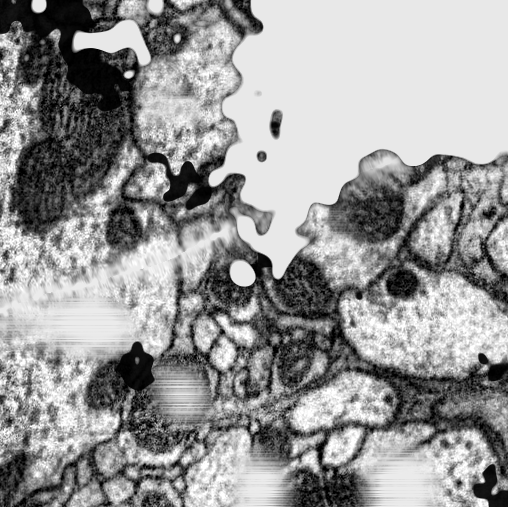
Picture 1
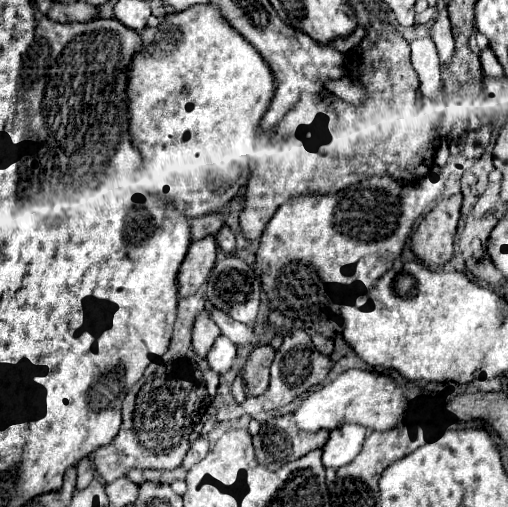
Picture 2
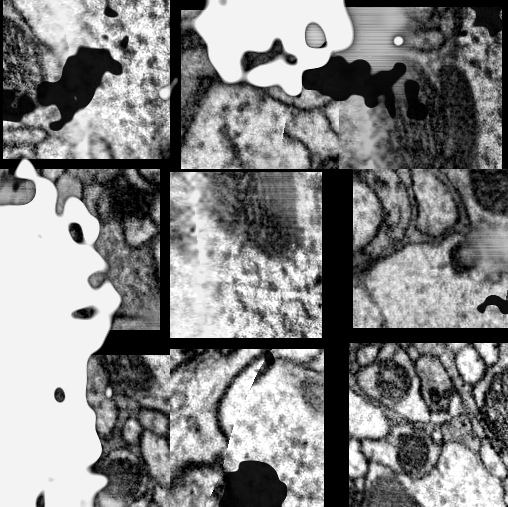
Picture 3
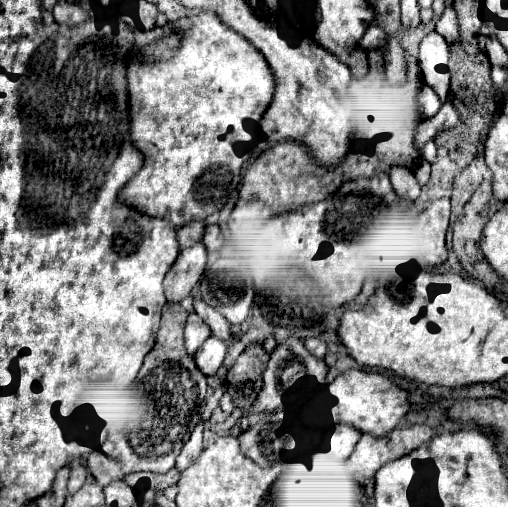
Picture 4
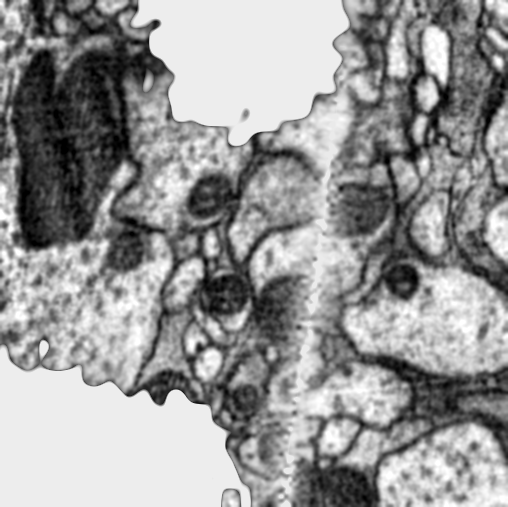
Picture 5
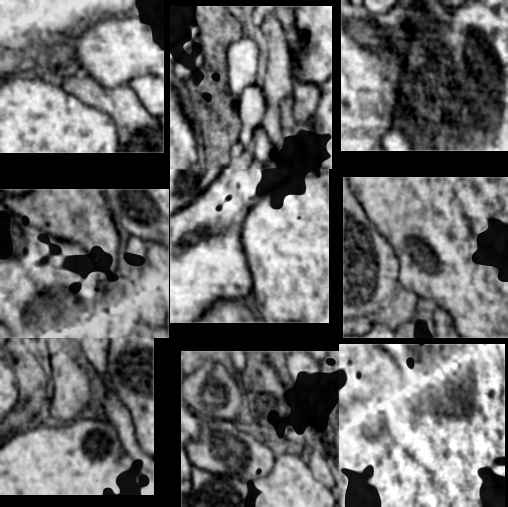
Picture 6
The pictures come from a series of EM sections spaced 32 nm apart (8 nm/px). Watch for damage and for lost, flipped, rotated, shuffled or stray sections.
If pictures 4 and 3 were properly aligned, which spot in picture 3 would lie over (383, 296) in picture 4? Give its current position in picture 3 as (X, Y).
(480, 265)

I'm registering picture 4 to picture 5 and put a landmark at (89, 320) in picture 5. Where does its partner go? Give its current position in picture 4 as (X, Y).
(90, 311)

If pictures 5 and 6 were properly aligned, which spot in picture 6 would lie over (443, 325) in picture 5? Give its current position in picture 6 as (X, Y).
(58, 489)

